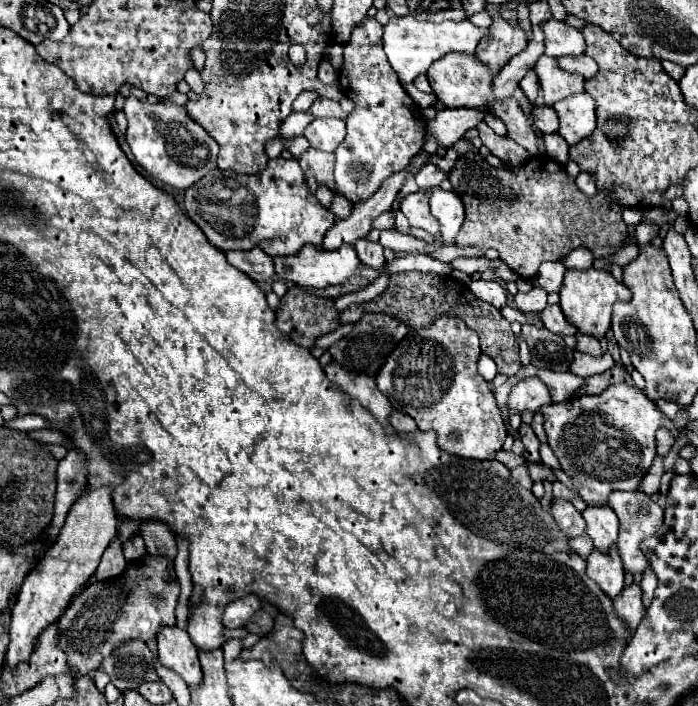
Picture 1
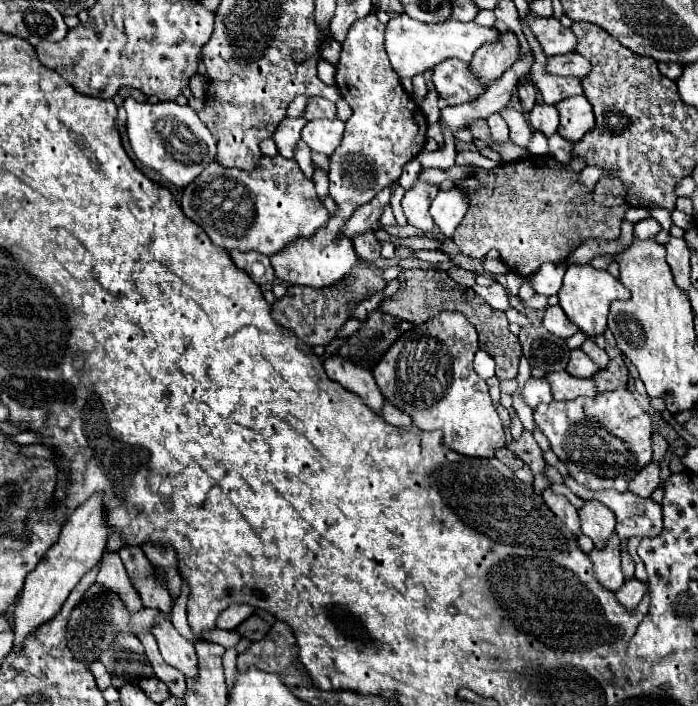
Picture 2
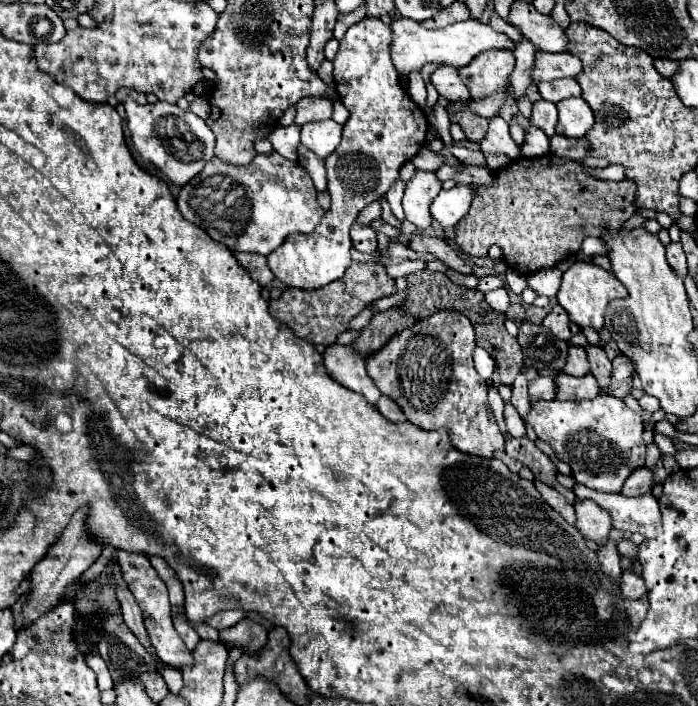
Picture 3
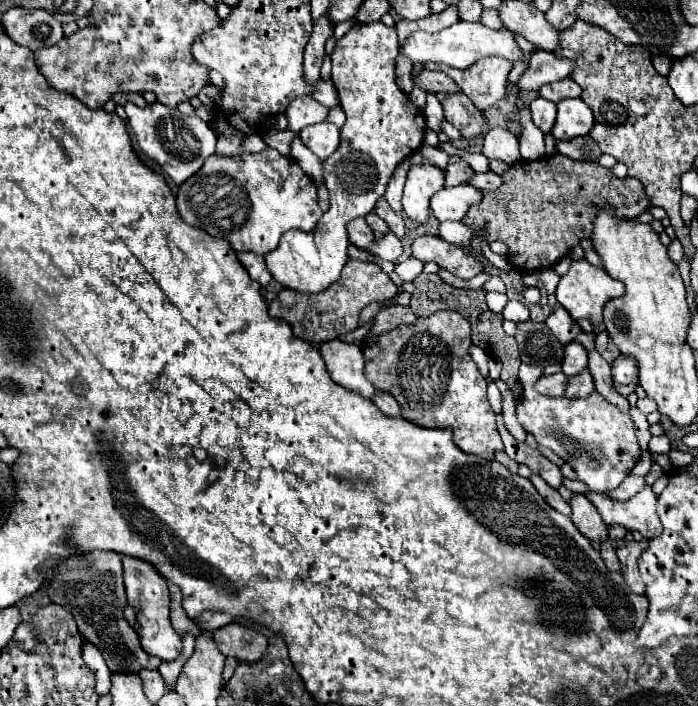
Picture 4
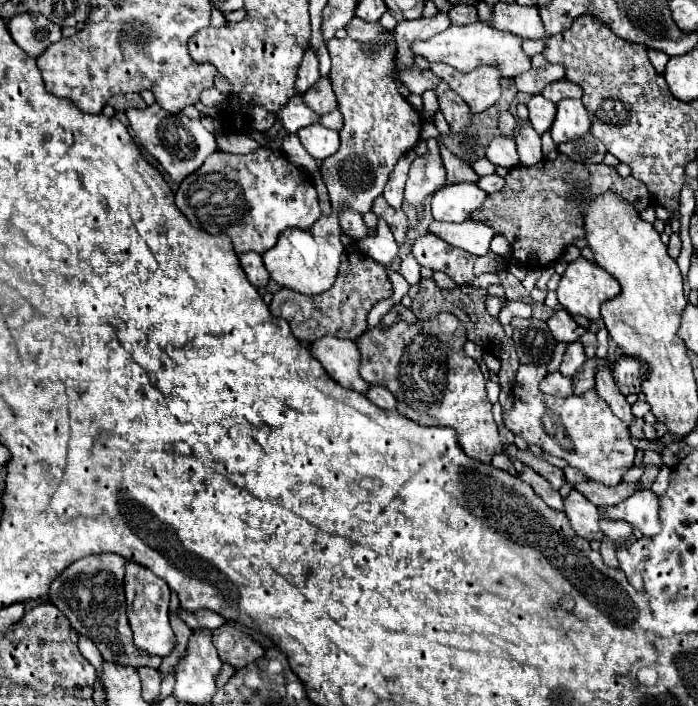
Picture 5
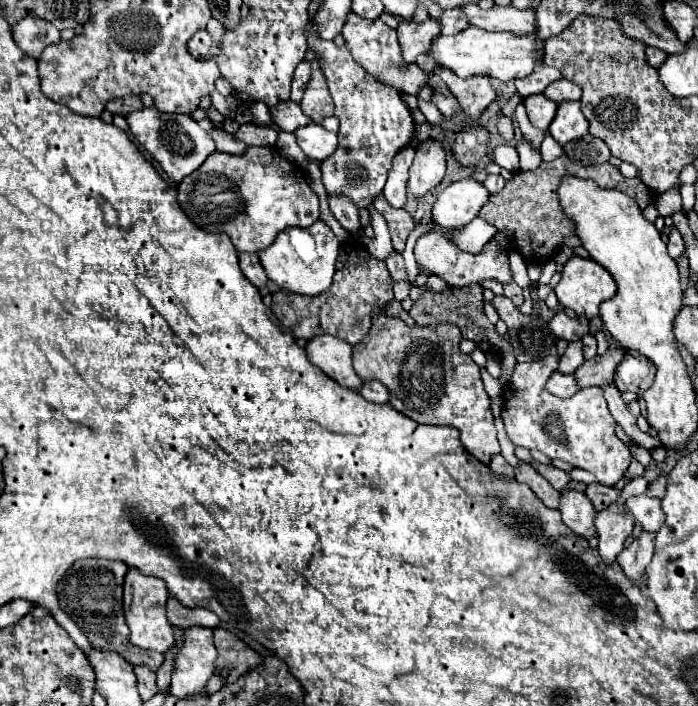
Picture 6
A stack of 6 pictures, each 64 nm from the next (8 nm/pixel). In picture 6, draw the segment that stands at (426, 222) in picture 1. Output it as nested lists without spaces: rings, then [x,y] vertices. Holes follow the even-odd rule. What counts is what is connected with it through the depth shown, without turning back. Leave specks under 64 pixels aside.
[[[430,138],[422,142],[422,146],[416,150],[414,164],[410,166],[410,180],[408,180],[408,190],[420,198],[424,196],[430,188],[442,182],[446,172],[446,150],[442,142]]]

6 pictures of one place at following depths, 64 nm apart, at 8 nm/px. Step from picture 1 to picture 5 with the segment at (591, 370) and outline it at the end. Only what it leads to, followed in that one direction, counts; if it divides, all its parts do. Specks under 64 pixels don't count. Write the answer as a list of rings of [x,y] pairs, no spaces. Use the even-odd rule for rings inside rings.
[[[572,342],[572,344],[568,344],[568,348],[566,348],[564,360],[562,360],[558,372],[562,372],[564,376],[574,376],[574,372],[576,372],[584,362],[586,362],[586,354],[584,354],[582,342]]]

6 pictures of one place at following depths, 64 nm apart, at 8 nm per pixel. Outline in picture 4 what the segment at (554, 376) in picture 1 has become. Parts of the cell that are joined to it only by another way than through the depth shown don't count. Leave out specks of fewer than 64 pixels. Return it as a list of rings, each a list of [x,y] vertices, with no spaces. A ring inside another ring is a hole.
[[[586,368],[586,372],[568,378],[568,388],[566,388],[568,398],[584,398],[592,392],[594,392],[594,380],[592,380],[588,368]]]

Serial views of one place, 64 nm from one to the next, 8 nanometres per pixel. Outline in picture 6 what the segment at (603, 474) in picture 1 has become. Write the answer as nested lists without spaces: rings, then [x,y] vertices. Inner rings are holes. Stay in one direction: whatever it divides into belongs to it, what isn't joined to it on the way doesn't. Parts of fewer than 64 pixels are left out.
[[[556,344],[550,348],[550,356],[534,362],[516,364],[510,384],[504,388],[502,420],[506,434],[514,446],[528,450],[540,450],[548,458],[560,458],[576,468],[592,472],[600,484],[614,486],[628,464],[632,462],[630,450],[614,434],[614,418],[606,406],[600,388],[582,388],[572,398],[556,398],[546,390],[546,380],[558,368]]]

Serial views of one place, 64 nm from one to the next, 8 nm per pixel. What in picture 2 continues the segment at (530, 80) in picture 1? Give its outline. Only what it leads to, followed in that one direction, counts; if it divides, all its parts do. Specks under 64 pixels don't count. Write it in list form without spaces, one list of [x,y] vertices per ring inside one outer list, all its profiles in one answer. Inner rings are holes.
[[[528,82],[526,86],[520,86],[518,88],[518,98],[520,98],[520,104],[522,104],[522,108],[526,110],[526,112],[530,112],[532,110],[532,106],[534,106],[534,96],[536,96],[536,86],[534,86],[534,82]]]

